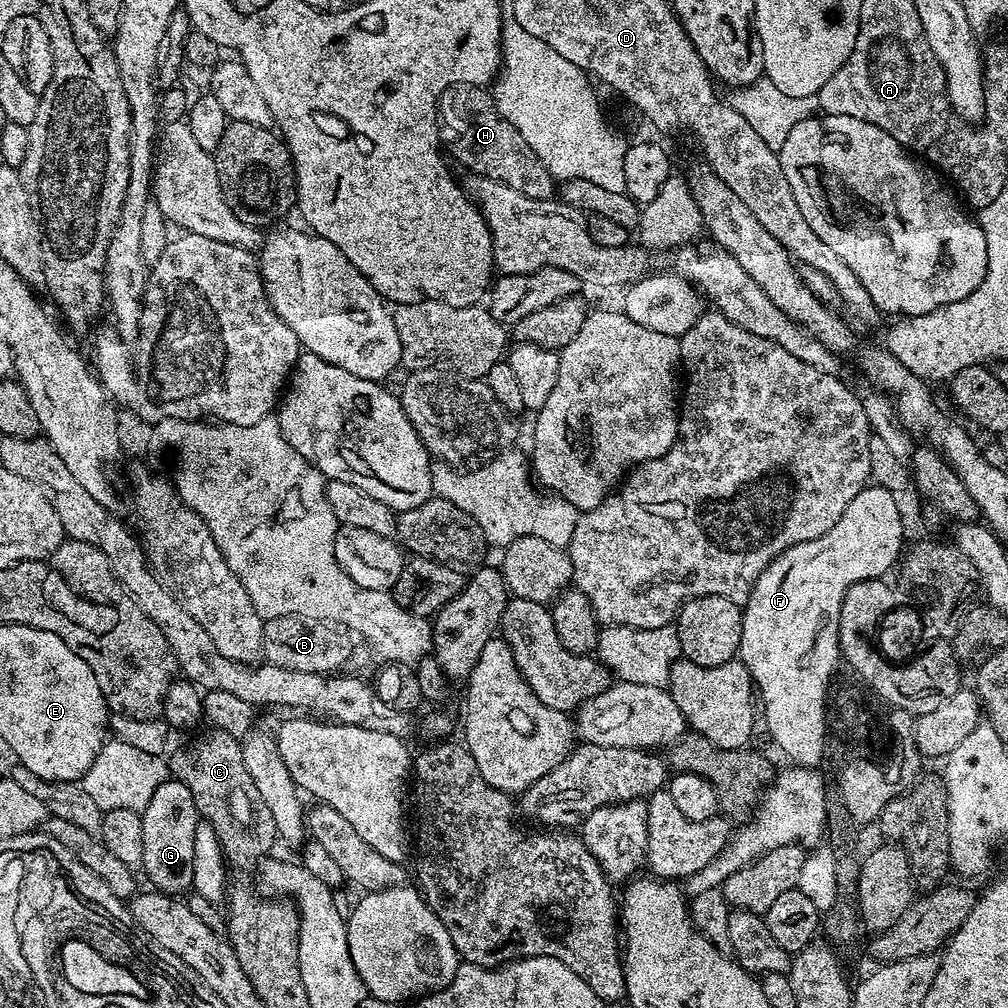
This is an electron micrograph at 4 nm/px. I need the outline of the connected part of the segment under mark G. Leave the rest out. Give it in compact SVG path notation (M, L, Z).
M175 778L160 780L154 794L146 797L145 808L142 808L142 872L148 875L153 889L163 892L165 896L183 897L192 888L194 878L194 834L198 823L198 813L194 794L190 794L188 787Z

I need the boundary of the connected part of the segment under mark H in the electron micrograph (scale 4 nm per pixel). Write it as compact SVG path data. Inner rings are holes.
M451 84L438 101L438 123L440 125L440 138L447 155L453 161L468 167L467 171L473 176L485 176L494 182L502 182L502 186L510 186L510 190L518 190L518 194L526 194L526 198L538 198L539 200L551 200L557 195L558 181L555 176L546 170L542 158L526 146L526 138L502 118L502 114L496 108L496 101L487 87L478 84Z

